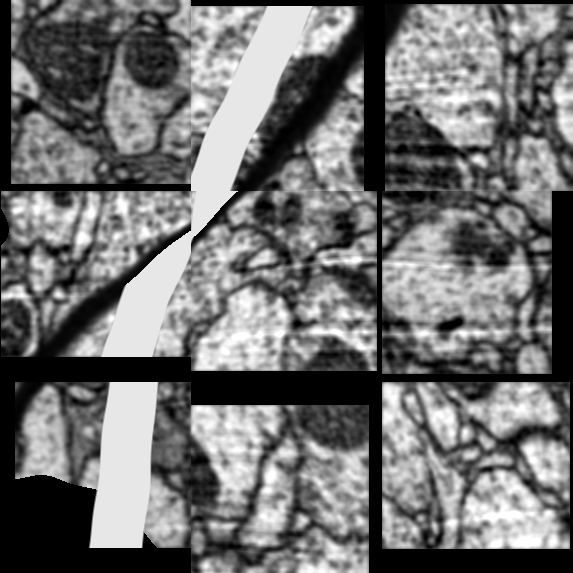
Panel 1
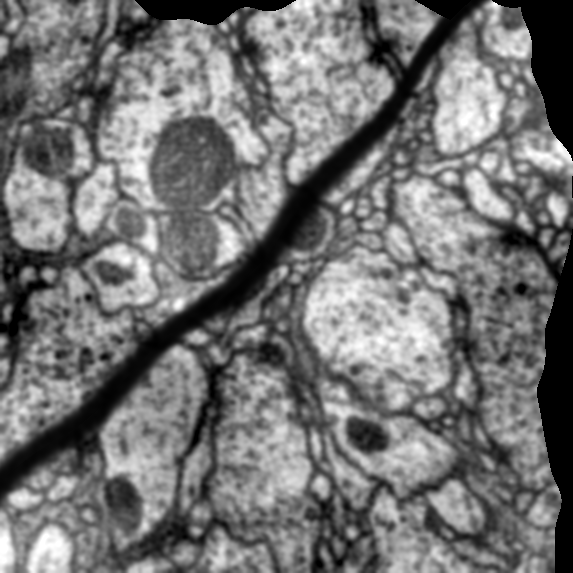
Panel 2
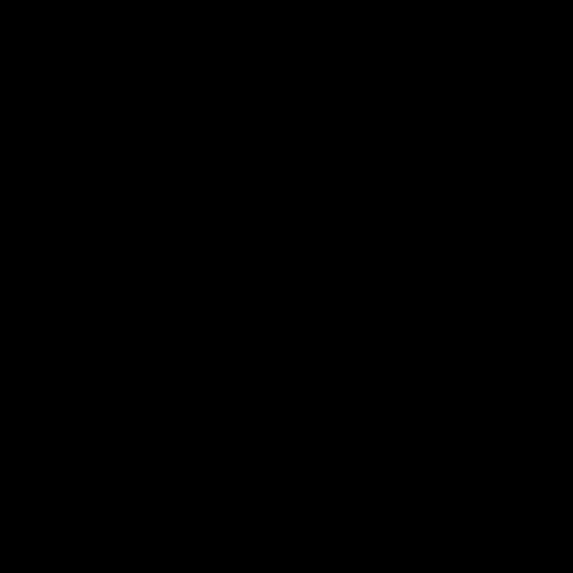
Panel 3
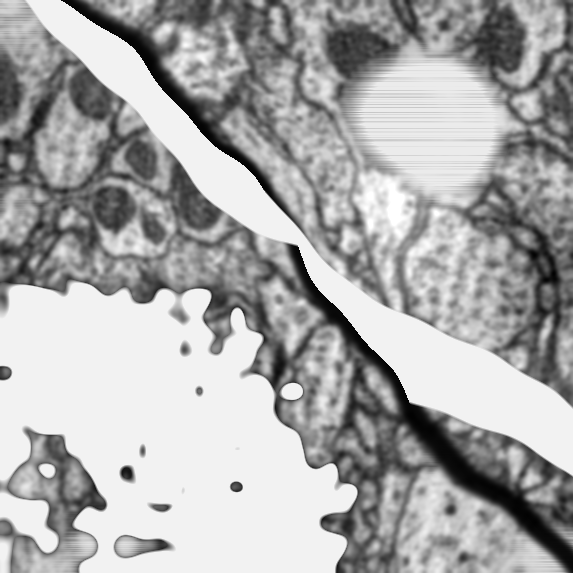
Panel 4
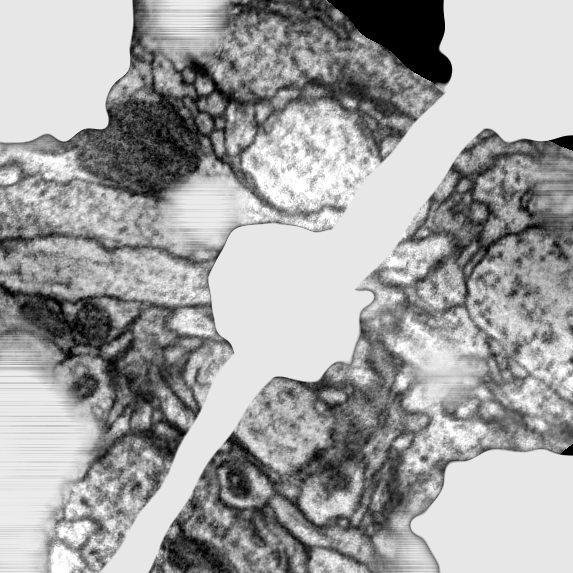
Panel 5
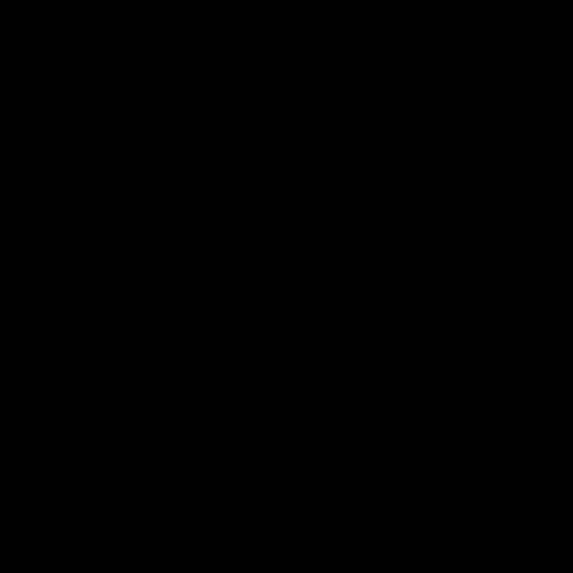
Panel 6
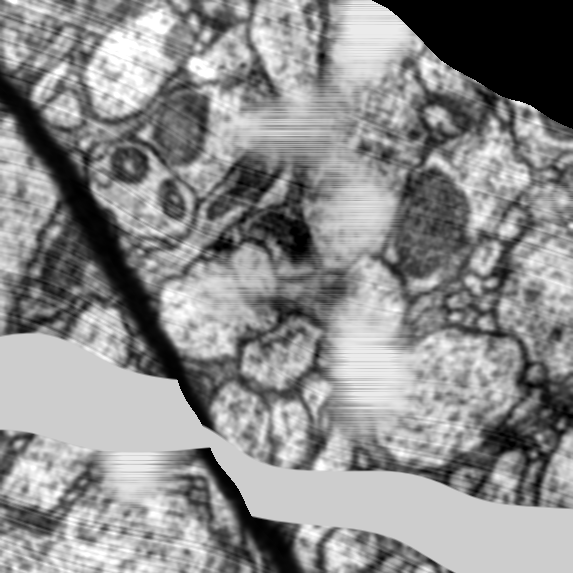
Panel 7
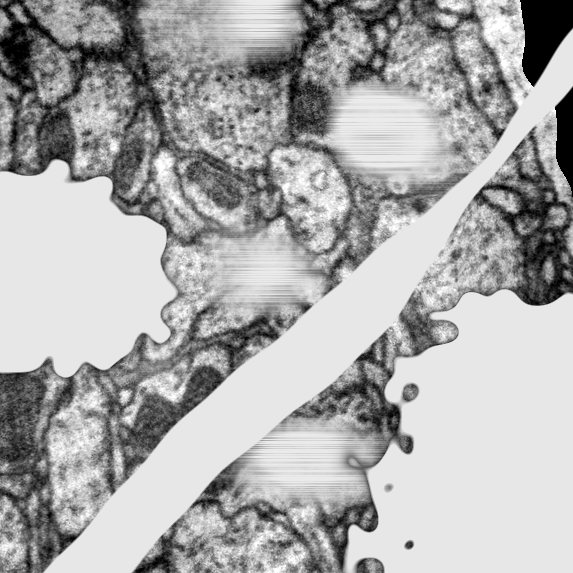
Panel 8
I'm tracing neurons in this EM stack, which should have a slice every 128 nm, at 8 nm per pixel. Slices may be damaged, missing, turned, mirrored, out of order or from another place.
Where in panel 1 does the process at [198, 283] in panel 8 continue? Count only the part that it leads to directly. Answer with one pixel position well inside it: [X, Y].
[236, 361]

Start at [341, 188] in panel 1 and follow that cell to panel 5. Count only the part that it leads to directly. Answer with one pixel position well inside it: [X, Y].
[32, 207]

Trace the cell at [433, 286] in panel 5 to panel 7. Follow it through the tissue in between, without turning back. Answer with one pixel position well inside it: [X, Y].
[350, 550]

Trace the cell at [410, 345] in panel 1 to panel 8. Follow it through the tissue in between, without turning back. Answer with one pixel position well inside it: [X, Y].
[467, 276]

